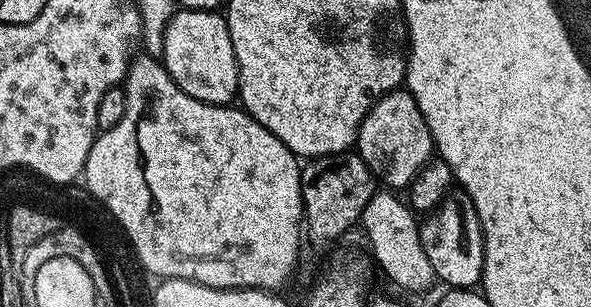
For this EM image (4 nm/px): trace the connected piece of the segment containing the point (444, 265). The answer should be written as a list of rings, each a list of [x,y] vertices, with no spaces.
[[[447,193],[435,204],[427,219],[418,224],[421,249],[425,249],[425,257],[429,257],[429,265],[433,265],[433,273],[440,284],[448,283],[451,289],[471,289],[480,282],[483,273],[483,230],[479,227],[477,213],[471,207],[466,194]]]

